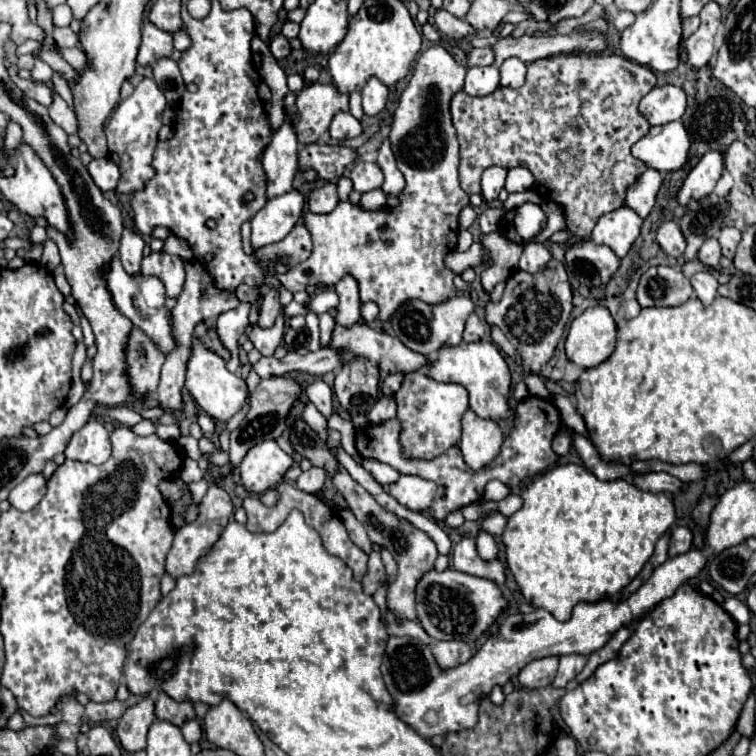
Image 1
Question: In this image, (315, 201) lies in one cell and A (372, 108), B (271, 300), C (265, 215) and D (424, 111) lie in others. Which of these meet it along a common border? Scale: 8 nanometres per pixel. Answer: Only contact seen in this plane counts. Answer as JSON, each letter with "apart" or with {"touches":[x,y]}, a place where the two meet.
{"A":"apart","B":"apart","C":{"touches":[305,202]},"D":{"touches":[323,213]}}

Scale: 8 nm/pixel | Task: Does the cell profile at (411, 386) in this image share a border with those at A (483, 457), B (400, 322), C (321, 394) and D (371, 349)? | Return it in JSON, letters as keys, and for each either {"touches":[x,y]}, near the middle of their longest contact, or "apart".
{"A":{"touches":[461,425]},"B":"apart","C":"apart","D":{"touches":[413,371]}}

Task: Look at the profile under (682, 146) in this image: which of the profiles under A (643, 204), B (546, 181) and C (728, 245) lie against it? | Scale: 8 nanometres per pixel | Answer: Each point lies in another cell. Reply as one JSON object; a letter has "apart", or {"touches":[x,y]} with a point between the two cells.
{"A":{"touches":[657,170]},"B":{"touches":[634,143]},"C":"apart"}

